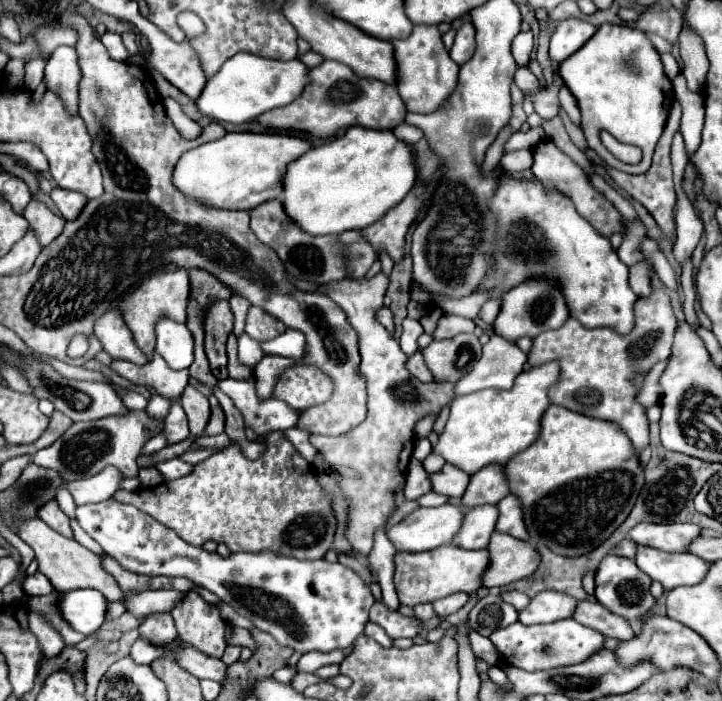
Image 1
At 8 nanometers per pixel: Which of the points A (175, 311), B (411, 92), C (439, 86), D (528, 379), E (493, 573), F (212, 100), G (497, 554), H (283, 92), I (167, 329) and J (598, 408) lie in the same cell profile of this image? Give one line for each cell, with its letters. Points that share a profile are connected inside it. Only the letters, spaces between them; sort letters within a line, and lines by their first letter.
A
B C
D
E G
F H
I
J

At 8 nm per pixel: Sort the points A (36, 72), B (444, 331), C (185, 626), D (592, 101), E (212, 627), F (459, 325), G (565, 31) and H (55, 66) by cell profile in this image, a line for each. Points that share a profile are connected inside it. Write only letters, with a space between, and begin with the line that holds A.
A
B F
C E
D
G
H

